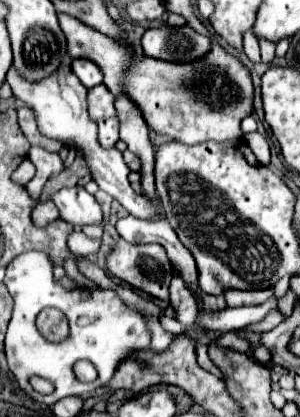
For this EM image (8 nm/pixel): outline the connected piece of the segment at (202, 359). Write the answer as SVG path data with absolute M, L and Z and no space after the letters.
M196 343L196 355L198 364L206 371L213 373L219 378L223 378L223 374L212 363L208 355L208 345Z

